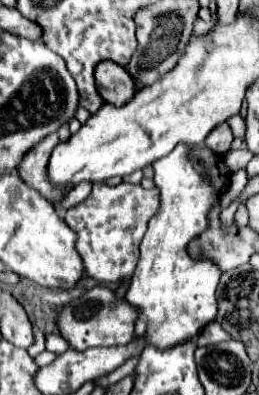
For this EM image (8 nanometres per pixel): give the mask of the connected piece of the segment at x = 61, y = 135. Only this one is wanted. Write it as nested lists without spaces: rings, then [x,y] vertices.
[[[62,125],[56,133],[50,133],[48,137],[44,137],[44,141],[40,141],[40,145],[36,145],[36,149],[30,149],[30,153],[24,157],[24,161],[20,161],[18,165],[18,173],[20,177],[24,177],[24,183],[34,187],[36,191],[40,191],[50,203],[58,201],[66,191],[60,189],[52,189],[52,185],[48,183],[48,157],[52,153],[52,149],[58,145],[58,141],[68,141],[70,131],[68,125]]]

